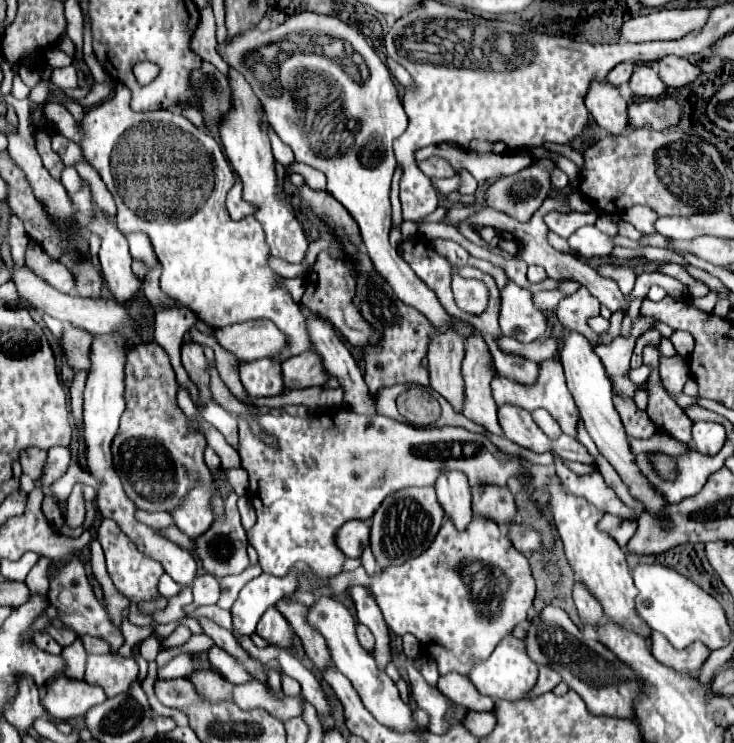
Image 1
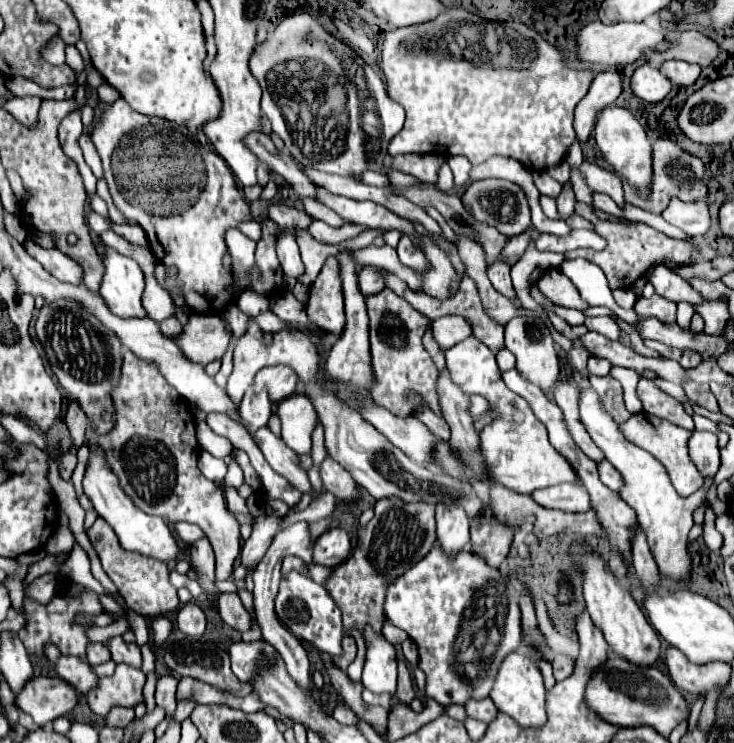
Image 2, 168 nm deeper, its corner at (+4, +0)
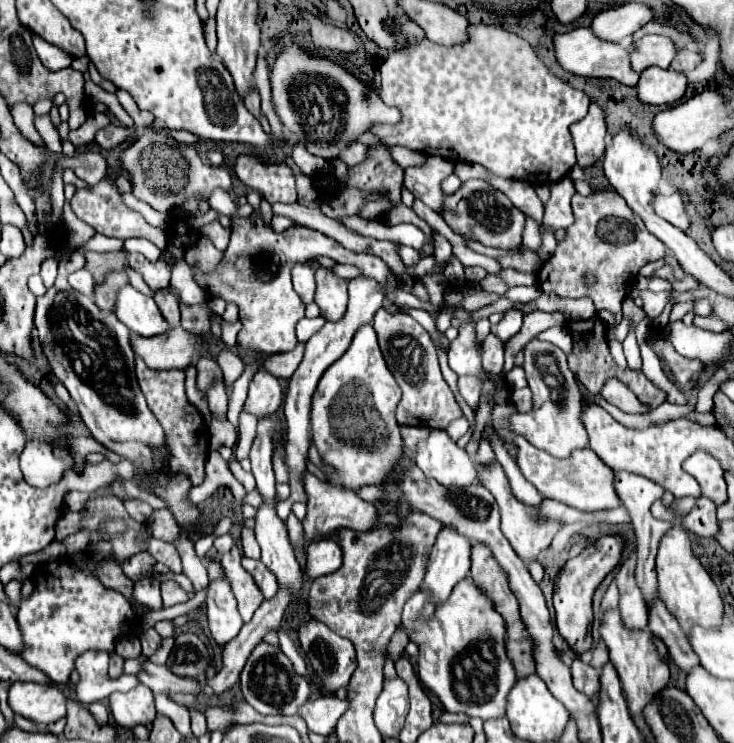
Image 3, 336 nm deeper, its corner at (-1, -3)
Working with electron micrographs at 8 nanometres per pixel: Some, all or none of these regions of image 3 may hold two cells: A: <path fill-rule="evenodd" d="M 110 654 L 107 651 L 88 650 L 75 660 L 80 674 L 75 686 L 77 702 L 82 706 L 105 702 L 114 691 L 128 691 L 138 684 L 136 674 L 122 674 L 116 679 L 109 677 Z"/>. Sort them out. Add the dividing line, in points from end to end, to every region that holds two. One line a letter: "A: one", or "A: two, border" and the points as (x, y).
A: one

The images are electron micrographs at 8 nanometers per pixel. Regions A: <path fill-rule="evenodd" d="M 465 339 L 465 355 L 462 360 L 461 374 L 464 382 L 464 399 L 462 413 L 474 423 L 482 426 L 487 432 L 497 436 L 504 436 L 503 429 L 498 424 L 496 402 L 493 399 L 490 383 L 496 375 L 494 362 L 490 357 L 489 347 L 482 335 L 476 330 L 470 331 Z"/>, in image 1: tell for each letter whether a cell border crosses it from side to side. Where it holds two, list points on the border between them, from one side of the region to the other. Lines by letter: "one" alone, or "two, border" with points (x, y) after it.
A: one

